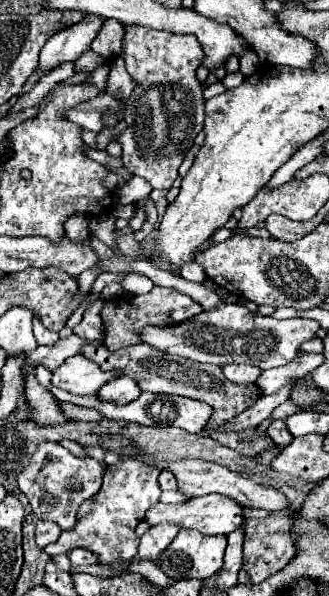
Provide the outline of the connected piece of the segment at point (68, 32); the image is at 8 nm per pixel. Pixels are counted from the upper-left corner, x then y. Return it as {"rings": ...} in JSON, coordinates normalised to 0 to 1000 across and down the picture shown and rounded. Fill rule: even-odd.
{"rings":[[[264,27],[252,37],[161,57],[125,84],[119,114],[131,121],[149,121],[204,101],[228,104],[258,84],[271,84],[277,67],[295,60],[313,34],[319,30],[307,27]]]}

